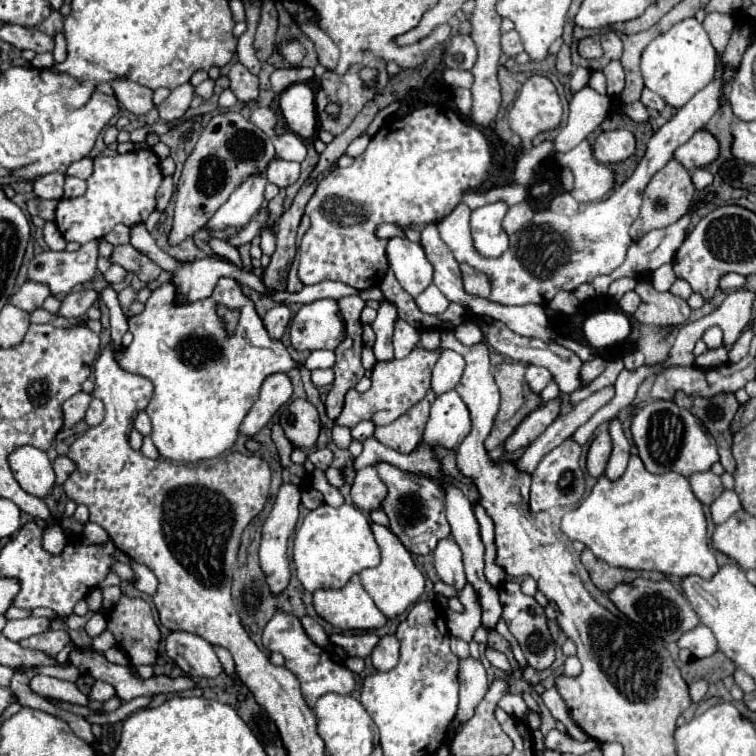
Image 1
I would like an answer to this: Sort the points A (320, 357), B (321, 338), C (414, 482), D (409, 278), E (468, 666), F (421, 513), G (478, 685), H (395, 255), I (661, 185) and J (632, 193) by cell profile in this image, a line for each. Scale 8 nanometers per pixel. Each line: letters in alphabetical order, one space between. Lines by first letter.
A
B
C F
D H
E G
I
J

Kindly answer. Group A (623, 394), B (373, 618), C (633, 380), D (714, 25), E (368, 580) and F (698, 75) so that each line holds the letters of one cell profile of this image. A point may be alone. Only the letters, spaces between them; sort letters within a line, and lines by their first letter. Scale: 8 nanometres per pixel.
A C
B
D
E
F

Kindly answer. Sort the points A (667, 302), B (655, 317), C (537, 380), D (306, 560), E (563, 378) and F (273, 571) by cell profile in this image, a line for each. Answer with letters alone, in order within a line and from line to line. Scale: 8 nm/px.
A B
C
D
E
F

